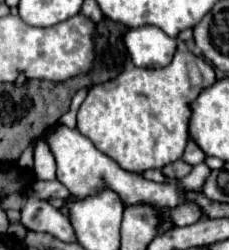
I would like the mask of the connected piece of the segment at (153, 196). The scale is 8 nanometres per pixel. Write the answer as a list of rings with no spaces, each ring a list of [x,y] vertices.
[[[65,125],[60,126],[45,141],[53,149],[55,159],[57,159],[57,179],[79,199],[83,199],[87,195],[93,195],[93,193],[101,191],[103,187],[109,187],[115,193],[119,193],[119,197],[121,197],[121,201],[125,205],[151,203],[151,205],[159,205],[159,207],[167,207],[169,209],[169,207],[175,207],[175,205],[185,201],[185,197],[183,197],[185,191],[201,191],[201,185],[203,185],[205,177],[209,175],[209,167],[205,163],[199,163],[199,165],[193,167],[193,171],[187,177],[179,179],[179,185],[153,183],[153,181],[143,179],[137,173],[129,173],[129,171],[121,169],[113,159],[109,159],[105,153],[101,153],[76,128],[71,129]]]

